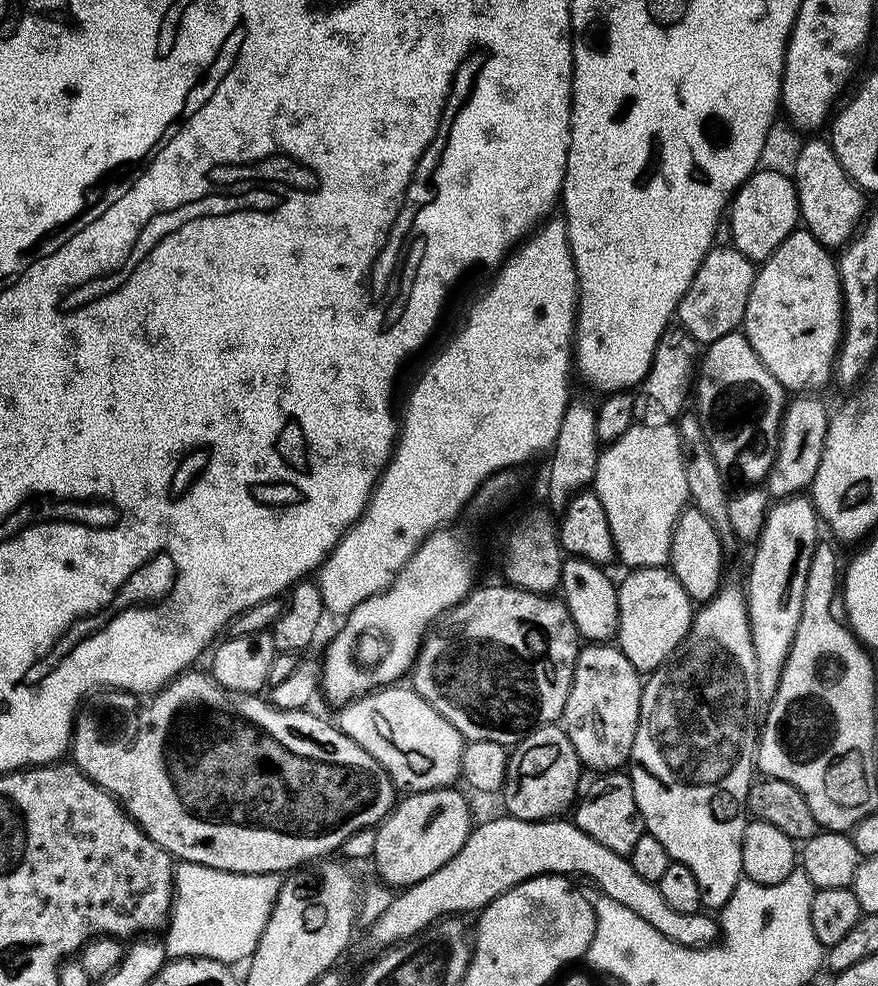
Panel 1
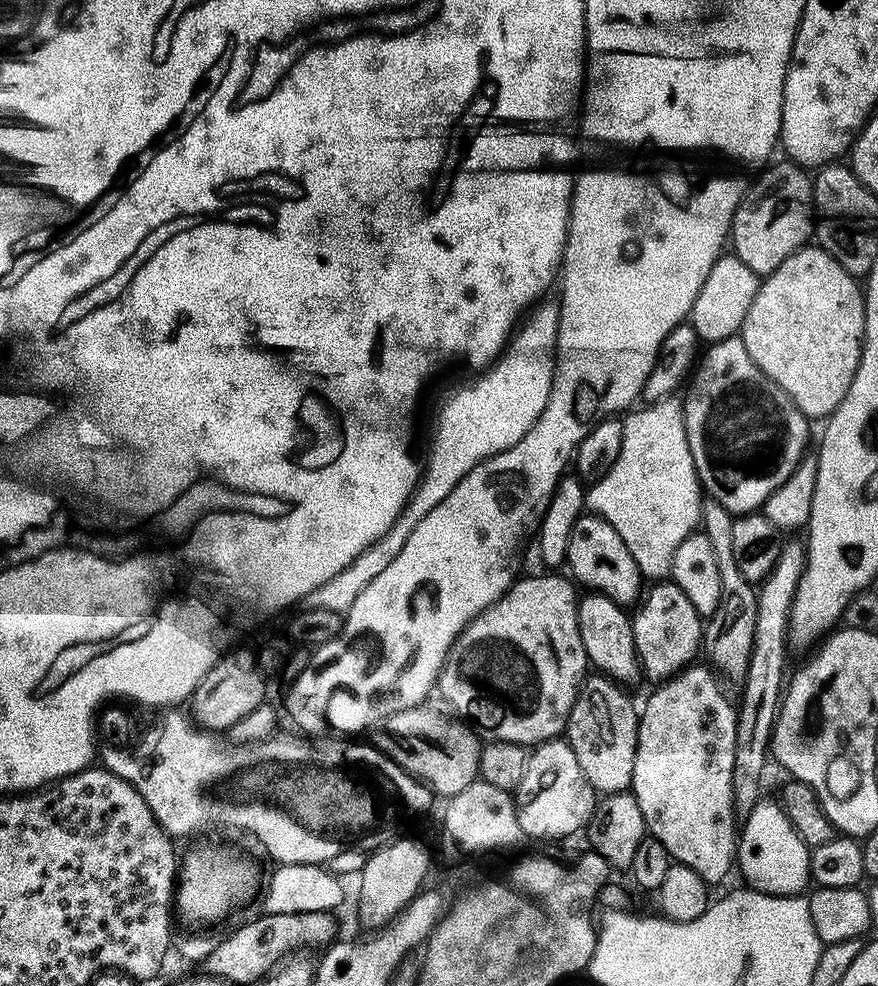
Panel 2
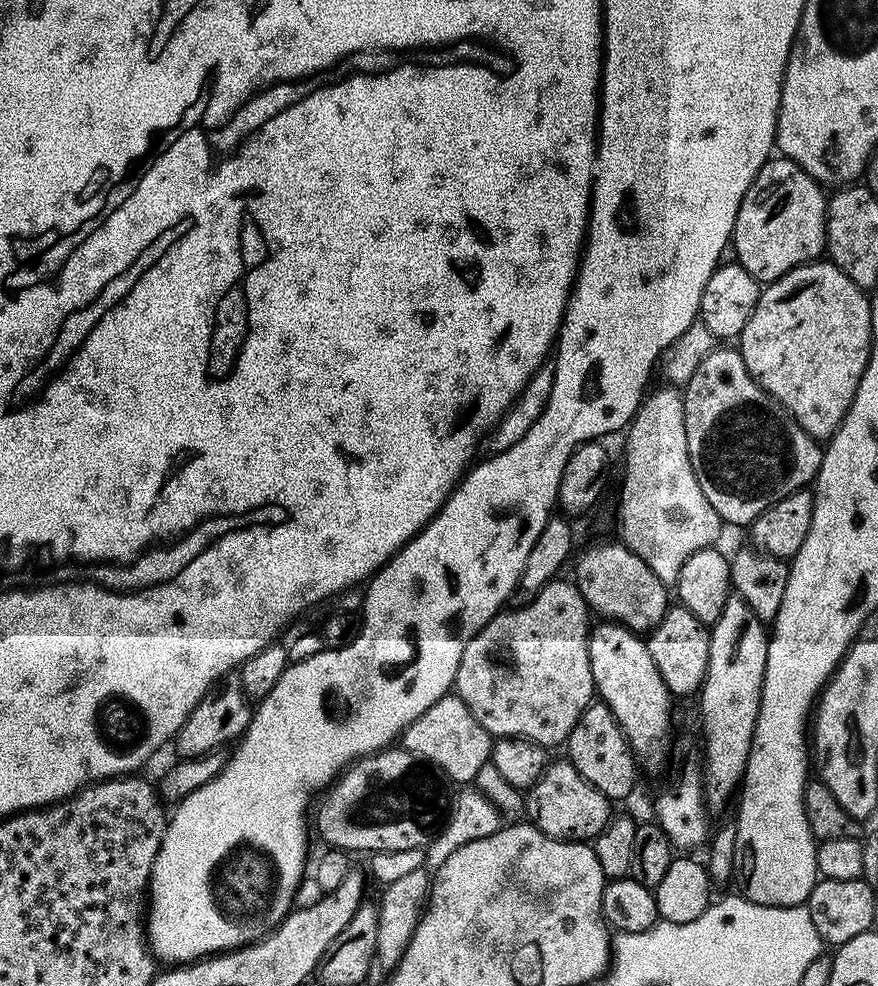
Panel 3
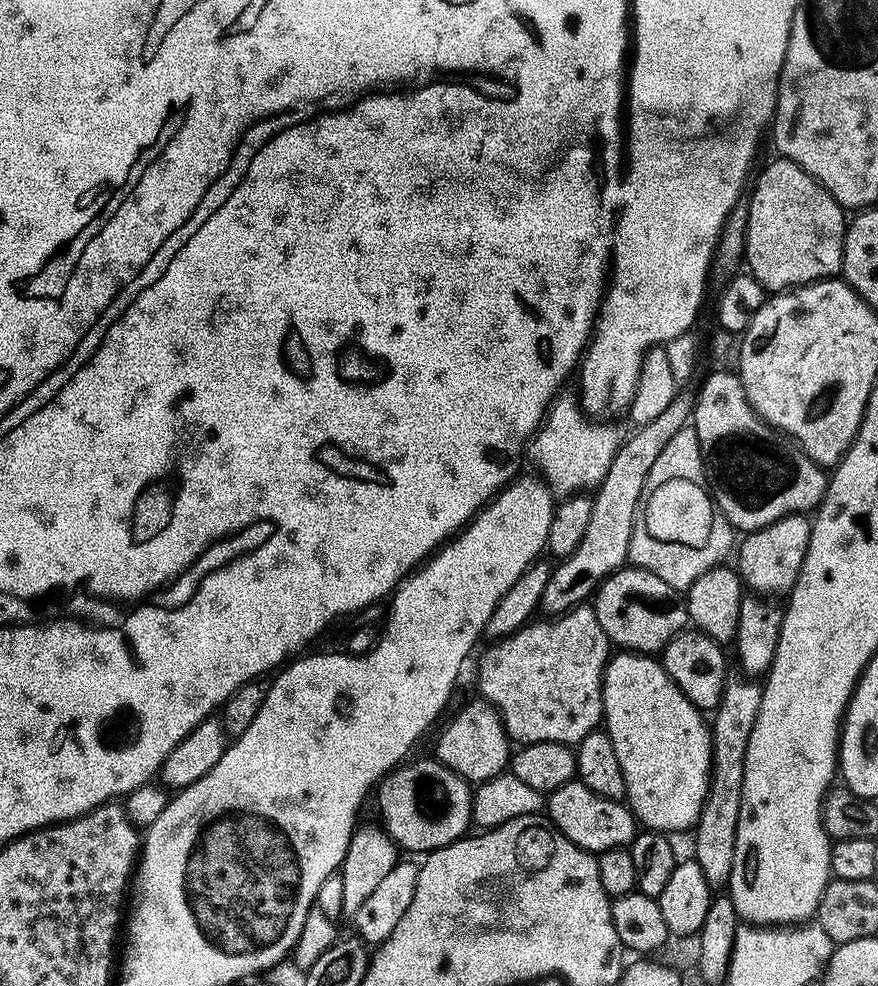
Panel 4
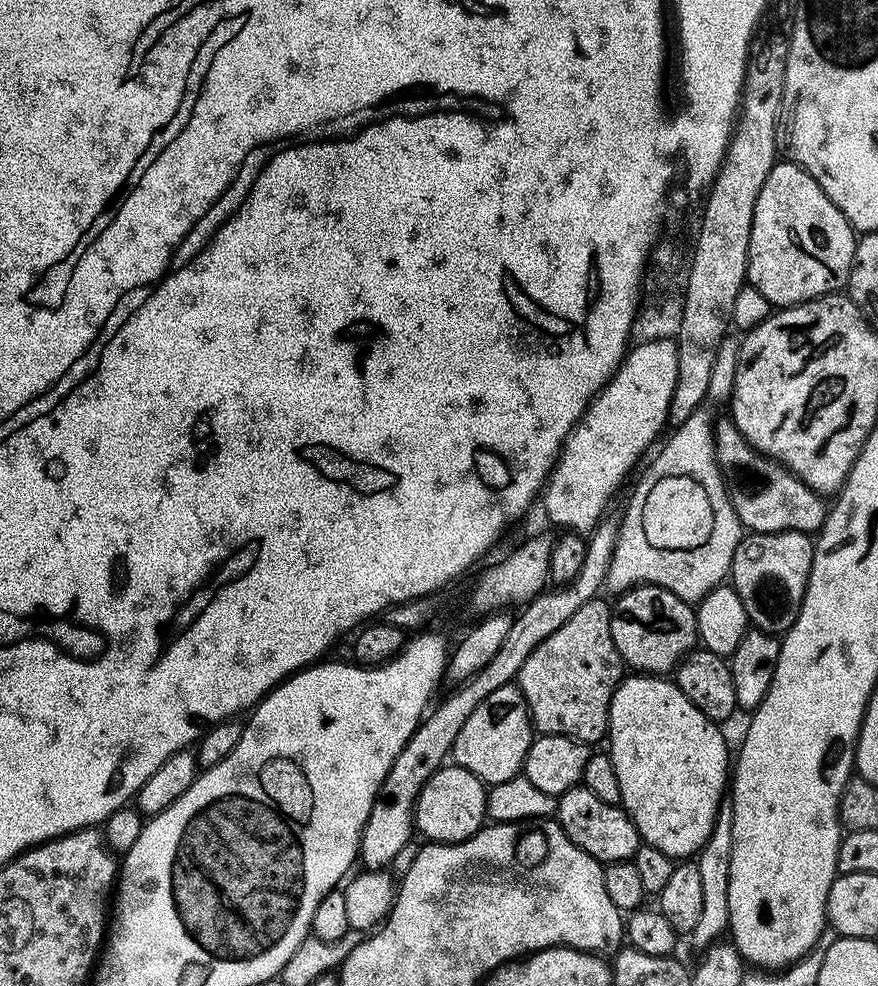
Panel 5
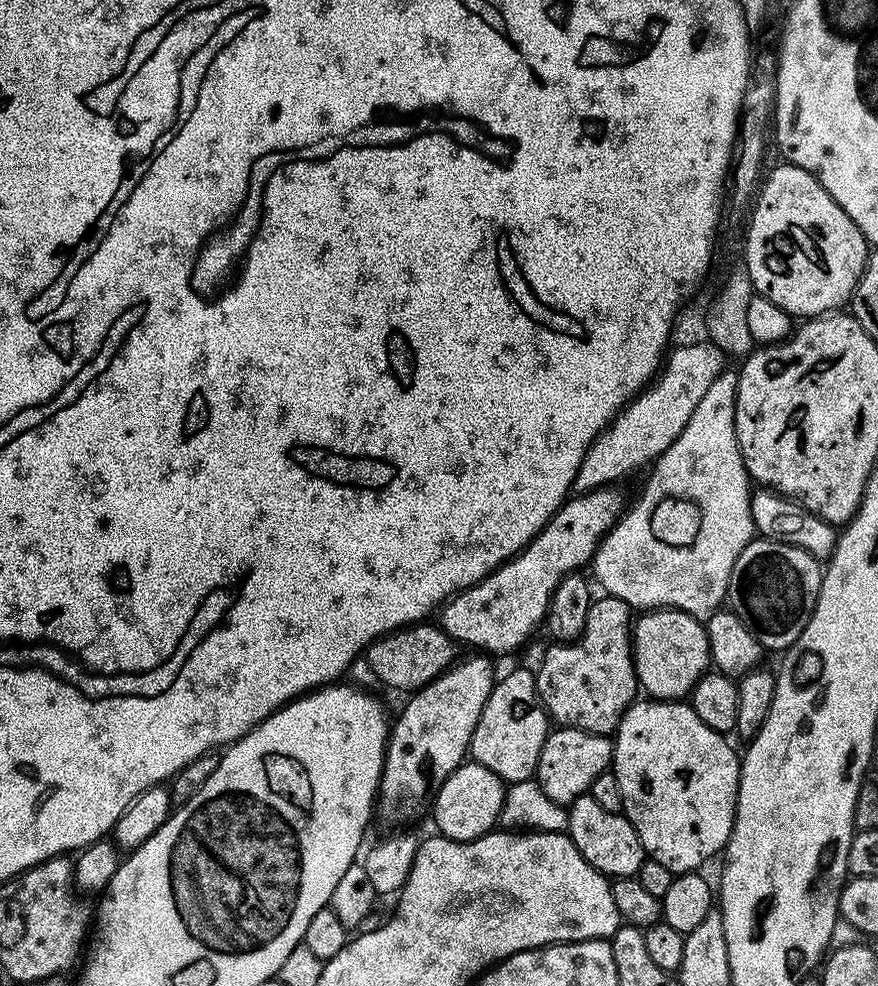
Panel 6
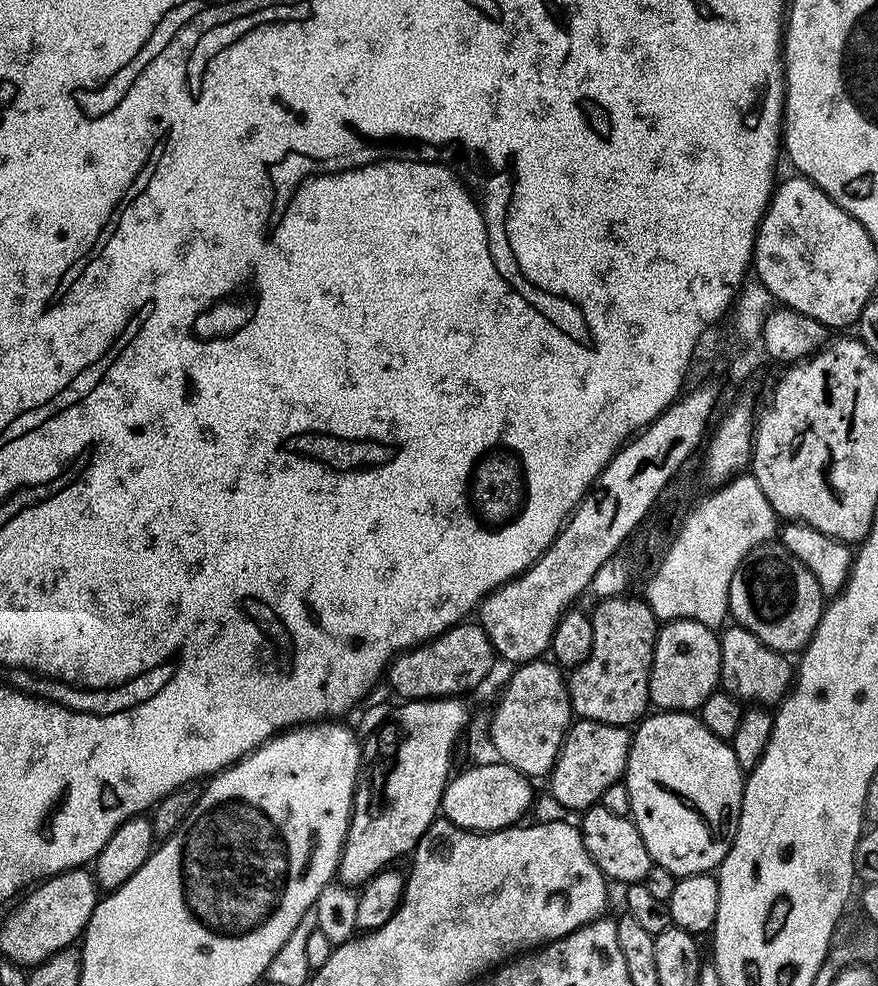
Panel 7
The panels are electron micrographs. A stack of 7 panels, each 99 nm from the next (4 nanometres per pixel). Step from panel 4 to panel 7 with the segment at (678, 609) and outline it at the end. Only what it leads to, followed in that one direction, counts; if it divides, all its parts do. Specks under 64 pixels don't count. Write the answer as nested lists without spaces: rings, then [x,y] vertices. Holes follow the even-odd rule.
[[[670,620],[657,631],[648,683],[648,699],[657,709],[695,713],[720,683],[720,636],[713,629],[693,620]]]

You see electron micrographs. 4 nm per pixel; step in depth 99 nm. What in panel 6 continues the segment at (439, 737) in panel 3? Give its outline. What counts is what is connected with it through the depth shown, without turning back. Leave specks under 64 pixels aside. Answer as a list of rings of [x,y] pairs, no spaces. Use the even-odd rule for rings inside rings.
[[[516,668],[501,684],[499,681],[488,695],[472,735],[471,759],[491,772],[497,772],[505,782],[531,780],[535,777],[549,731],[550,717],[540,699],[536,676],[524,668]]]

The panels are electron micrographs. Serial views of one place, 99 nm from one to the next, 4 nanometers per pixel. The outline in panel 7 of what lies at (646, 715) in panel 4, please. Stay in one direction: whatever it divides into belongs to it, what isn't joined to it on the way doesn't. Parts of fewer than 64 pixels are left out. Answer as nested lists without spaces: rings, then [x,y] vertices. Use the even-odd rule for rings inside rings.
[[[663,710],[645,715],[632,732],[632,745],[622,782],[630,794],[630,818],[638,826],[646,850],[650,850],[652,863],[670,870],[670,874],[677,878],[703,876],[719,869],[736,833],[745,779],[745,769],[738,766],[731,743],[710,734],[699,715]]]

